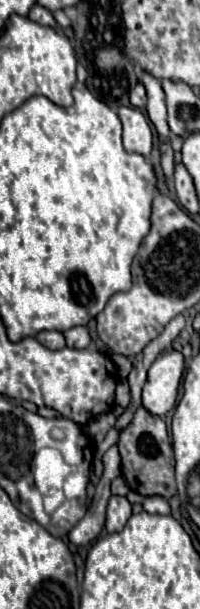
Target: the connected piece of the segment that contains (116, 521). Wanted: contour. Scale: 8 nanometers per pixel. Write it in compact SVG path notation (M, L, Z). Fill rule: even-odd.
M111 497L107 505L105 529L109 533L119 533L129 517L131 517L131 503L125 497Z

